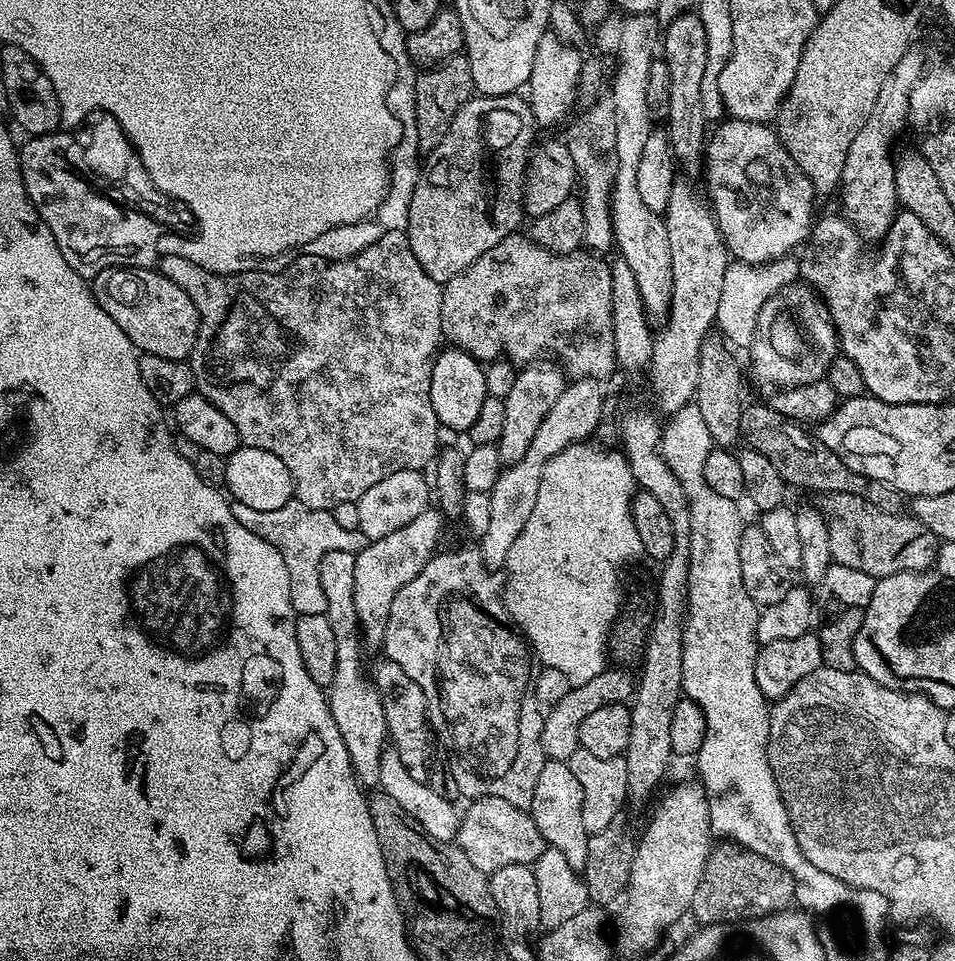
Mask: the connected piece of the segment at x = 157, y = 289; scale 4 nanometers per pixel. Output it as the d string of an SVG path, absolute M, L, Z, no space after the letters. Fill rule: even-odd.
M134 268L134 278L140 286L138 294L132 302L116 302L106 300L102 310L118 322L122 334L130 338L130 342L141 353L158 354L158 358L174 358L188 360L192 355L192 347L196 341L196 332L200 329L200 316L196 312L194 302L170 278L166 278L158 270L152 268Z

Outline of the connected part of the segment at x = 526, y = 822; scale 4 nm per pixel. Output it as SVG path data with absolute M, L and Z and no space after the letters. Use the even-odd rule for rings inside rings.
M477 796L469 804L472 805L460 816L458 847L478 870L491 874L502 870L502 866L535 865L546 845L538 826L525 809L506 802L506 798L493 796Z

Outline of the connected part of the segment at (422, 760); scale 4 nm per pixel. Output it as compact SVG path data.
M380 658L376 669L373 672L371 669L370 676L382 698L391 747L398 754L398 758L402 758L402 766L406 766L410 778L427 781L428 772L424 767L428 764L430 725L428 722L429 706L426 702L426 694L422 694L422 686L418 686L418 682L414 682L414 678L410 678L410 674L406 674L406 670L398 666L398 662L387 658Z

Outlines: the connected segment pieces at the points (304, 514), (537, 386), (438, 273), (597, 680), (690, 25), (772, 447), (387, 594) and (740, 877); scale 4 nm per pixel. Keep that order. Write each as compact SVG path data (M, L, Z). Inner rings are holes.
M295 498L289 500L286 506L278 506L278 510L253 510L246 506L246 502L237 500L232 500L231 506L234 518L238 518L246 530L270 542L278 554L282 554L290 574L290 602L297 616L324 614L326 594L322 591L320 563L326 554L330 554L330 550L338 550L349 543L348 532L332 517L335 515L322 508L307 508Z
M537 358L530 364L525 364L517 371L514 387L506 394L506 419L502 425L502 434L498 441L501 465L516 464L526 454L530 442L534 442L534 434L538 426L542 426L542 418L562 398L566 387L566 373L559 363L548 358Z
M476 94L464 103L462 110L458 110L454 122L450 122L450 130L446 134L446 138L442 138L442 142L438 142L436 149L423 157L422 167L419 169L416 185L410 198L406 231L410 250L414 250L414 258L418 258L418 266L422 266L422 270L426 270L426 274L430 274L430 278L434 278L436 284L441 286L447 284L450 278L454 278L454 274L466 270L466 266L470 266L479 256L486 254L486 250L498 246L498 242L502 242L502 238L513 235L519 229L516 227L519 226L520 219L525 219L526 216L524 210L524 174L528 171L528 157L532 155L534 141L537 139L537 137L535 138L536 131L538 131L538 125L532 113L531 103L523 95L482 96Z
M608 666L602 674L590 678L590 682L582 682L569 687L566 698L558 701L558 706L554 706L549 712L544 713L544 725L542 726L542 750L549 760L567 761L574 754L574 750L580 747L578 730L582 726L582 721L594 710L598 710L607 704L623 704L631 701L634 696L634 676L628 672L623 672L623 667Z
M695 11L684 13L670 21L662 32L662 59L670 70L670 98L666 115L666 133L673 157L682 165L692 168L701 163L706 152L706 121L702 108L702 78L705 77L707 58L707 36L703 24Z
M764 402L764 404L749 403L740 416L740 434L743 443L749 448L758 450L758 454L770 458L770 462L774 462L778 474L782 474L785 484L793 489L813 488L814 491L820 492L819 494L834 492L854 494L859 499L865 500L866 503L873 504L881 513L896 514L900 508L900 500L902 501L901 493L894 491L889 484L871 480L850 470L850 466L846 466L846 462L842 462L842 458L838 454L831 452L825 444L817 442L813 437L812 441L800 428L803 427L797 421L783 416L768 402Z
M429 506L425 512L418 514L418 518L414 518L414 522L394 530L394 534L386 534L386 538L367 541L363 545L365 548L356 552L356 561L354 562L354 610L358 610L358 622L360 623L365 649L383 649L386 618L390 618L390 605L394 602L398 590L402 590L402 586L406 586L406 582L415 578L426 566L426 562L431 560L437 549L441 547L439 545L440 535L444 532L444 523L446 523L445 517L435 507Z
M721 844L707 858L702 878L690 904L691 915L700 924L743 921L764 918L766 914L785 911L793 903L795 879L782 866L741 849L733 844Z

